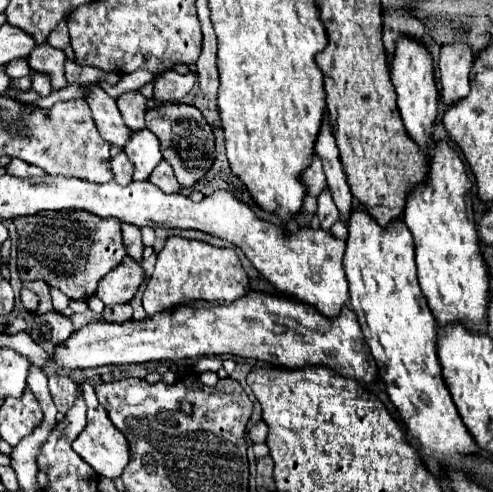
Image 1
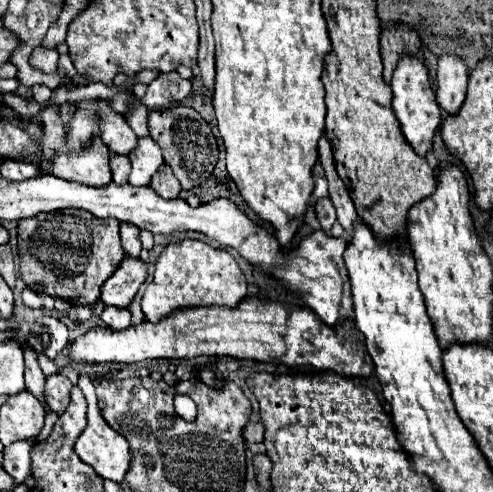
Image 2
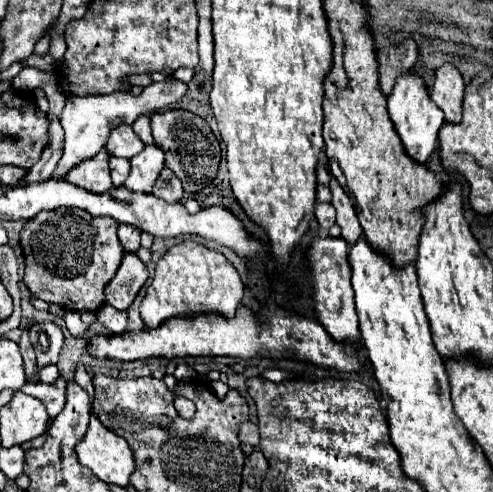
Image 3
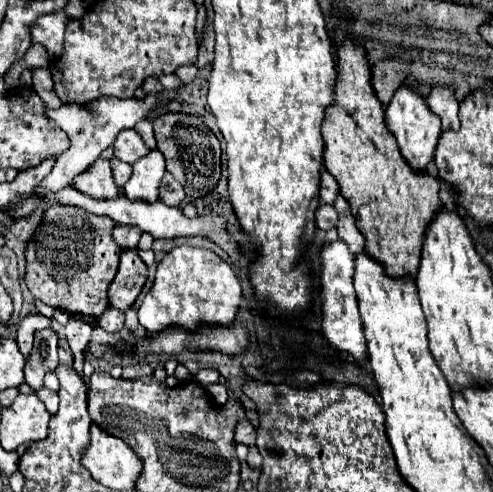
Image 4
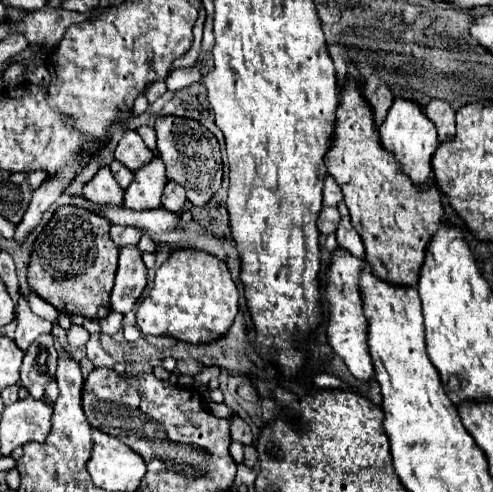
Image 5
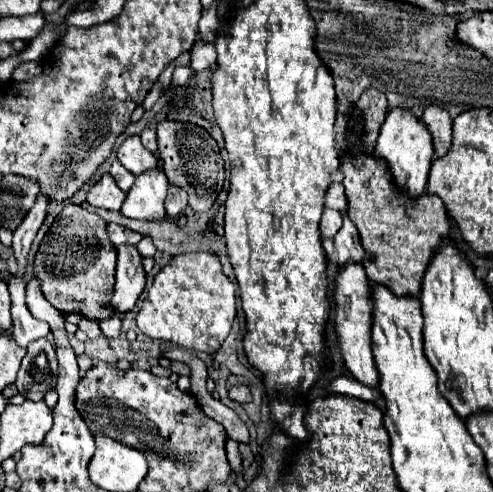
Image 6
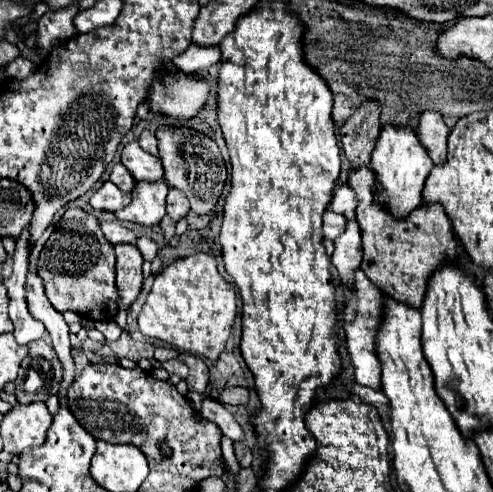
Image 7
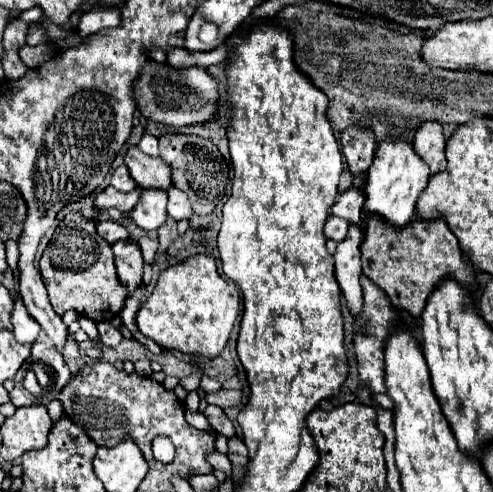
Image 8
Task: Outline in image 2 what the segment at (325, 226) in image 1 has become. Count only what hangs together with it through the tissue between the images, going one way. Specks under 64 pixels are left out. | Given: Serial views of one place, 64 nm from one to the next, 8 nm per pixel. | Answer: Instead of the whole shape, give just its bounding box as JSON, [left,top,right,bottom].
[314,198,336,232]

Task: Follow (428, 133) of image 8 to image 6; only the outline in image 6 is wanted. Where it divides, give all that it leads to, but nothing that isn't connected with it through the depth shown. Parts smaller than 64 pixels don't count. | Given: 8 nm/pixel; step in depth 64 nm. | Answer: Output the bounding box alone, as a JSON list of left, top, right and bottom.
[422,106,452,158]

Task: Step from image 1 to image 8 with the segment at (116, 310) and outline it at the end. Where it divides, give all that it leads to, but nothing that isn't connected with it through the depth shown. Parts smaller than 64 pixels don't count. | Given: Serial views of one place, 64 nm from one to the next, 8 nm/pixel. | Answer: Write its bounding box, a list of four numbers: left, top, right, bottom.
[96,322,122,348]

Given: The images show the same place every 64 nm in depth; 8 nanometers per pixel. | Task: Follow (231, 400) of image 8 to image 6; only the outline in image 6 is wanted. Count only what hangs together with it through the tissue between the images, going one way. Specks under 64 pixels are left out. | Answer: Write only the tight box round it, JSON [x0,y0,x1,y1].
[228,384,252,404]

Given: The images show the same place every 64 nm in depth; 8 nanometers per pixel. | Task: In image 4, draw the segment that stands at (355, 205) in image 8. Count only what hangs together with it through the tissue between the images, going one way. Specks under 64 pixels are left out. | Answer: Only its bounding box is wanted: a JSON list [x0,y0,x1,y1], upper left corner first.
[320,172,338,204]

